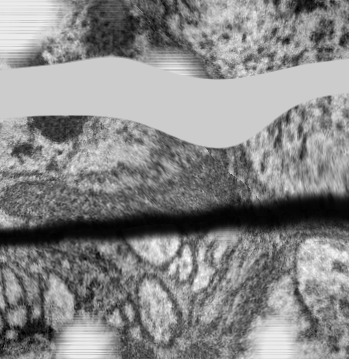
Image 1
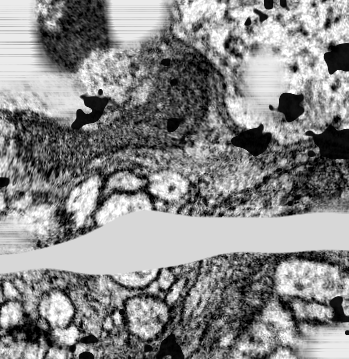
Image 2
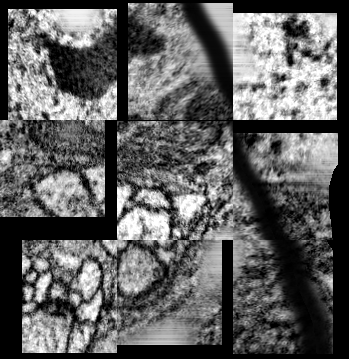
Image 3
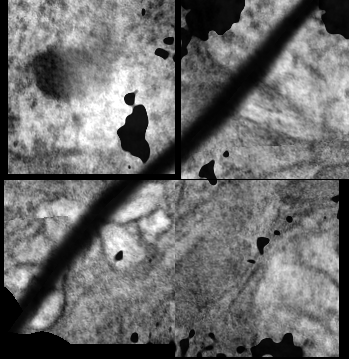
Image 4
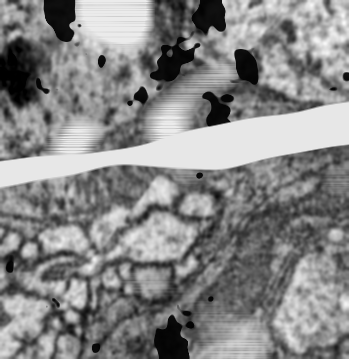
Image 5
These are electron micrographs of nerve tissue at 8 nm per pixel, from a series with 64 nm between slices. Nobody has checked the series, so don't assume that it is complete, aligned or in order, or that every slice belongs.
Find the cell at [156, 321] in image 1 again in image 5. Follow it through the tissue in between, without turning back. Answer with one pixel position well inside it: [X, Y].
[155, 281]

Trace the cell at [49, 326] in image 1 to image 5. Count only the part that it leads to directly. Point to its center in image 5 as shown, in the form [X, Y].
[77, 295]

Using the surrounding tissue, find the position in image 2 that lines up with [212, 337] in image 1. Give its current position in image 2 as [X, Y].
[207, 320]

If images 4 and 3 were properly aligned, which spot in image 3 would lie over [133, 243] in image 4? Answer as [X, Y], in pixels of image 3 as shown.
[146, 261]

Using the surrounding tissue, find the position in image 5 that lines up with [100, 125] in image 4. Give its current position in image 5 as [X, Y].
[70, 117]

